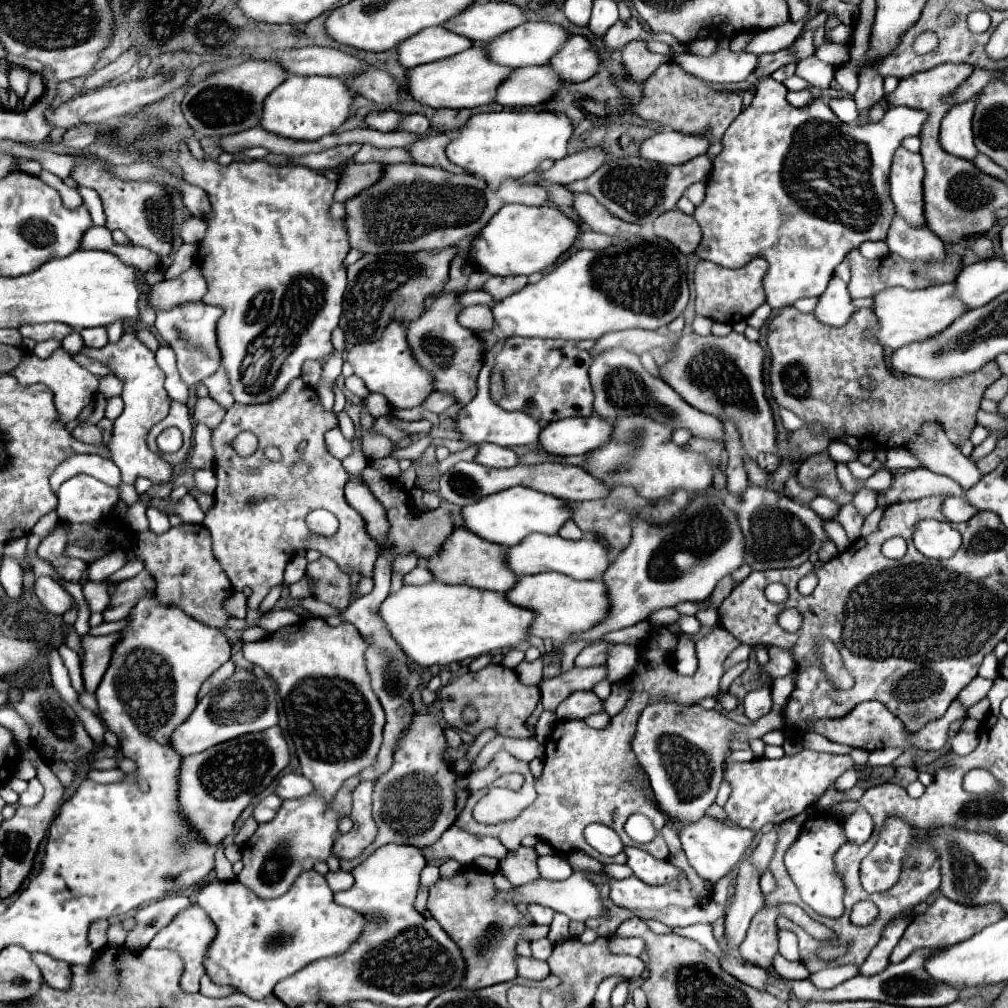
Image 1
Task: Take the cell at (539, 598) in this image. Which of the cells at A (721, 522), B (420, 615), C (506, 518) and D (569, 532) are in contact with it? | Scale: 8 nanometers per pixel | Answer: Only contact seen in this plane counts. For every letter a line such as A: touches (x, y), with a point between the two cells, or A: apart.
A: touches (605, 618)
B: touches (526, 608)
C: apart
D: apart

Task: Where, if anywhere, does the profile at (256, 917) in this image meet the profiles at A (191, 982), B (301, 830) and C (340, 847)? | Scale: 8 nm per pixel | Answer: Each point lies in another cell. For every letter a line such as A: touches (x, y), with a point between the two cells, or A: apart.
A: touches (215, 934)
B: touches (274, 897)
C: apart

